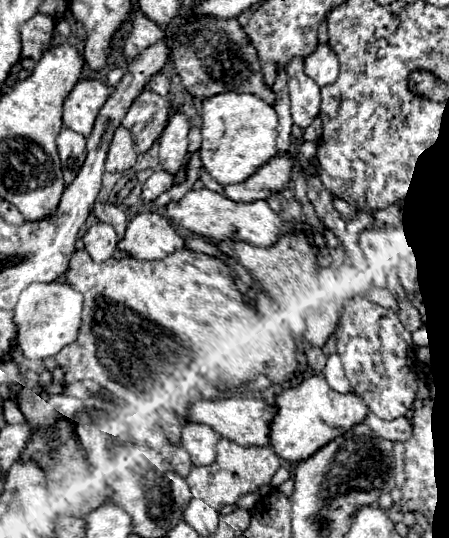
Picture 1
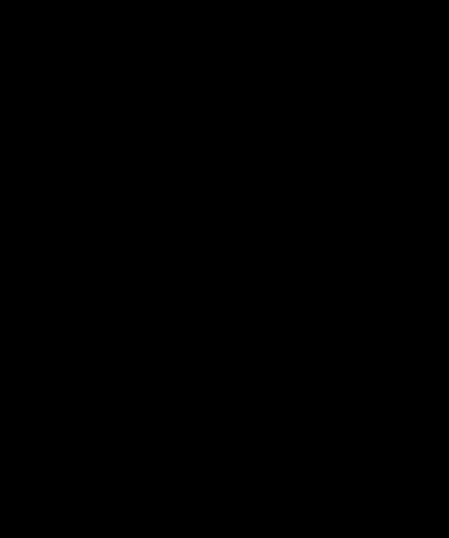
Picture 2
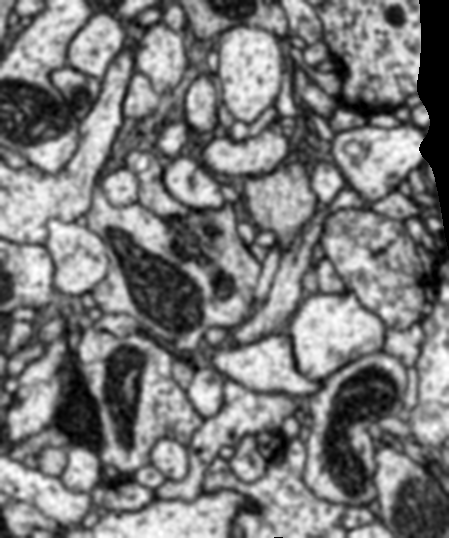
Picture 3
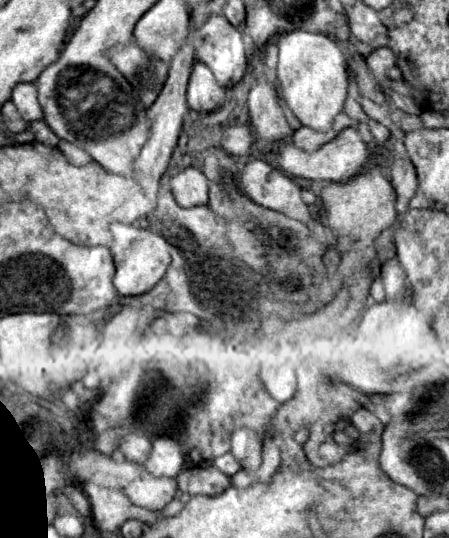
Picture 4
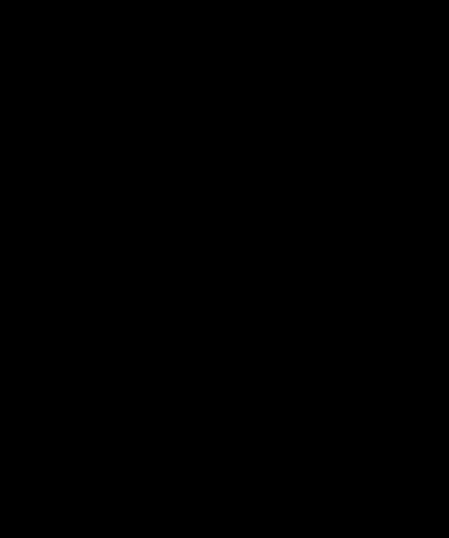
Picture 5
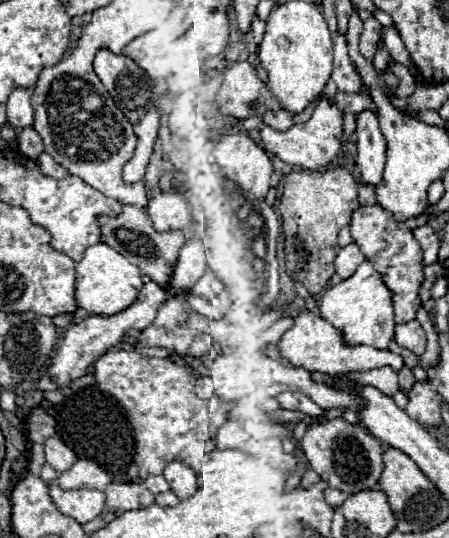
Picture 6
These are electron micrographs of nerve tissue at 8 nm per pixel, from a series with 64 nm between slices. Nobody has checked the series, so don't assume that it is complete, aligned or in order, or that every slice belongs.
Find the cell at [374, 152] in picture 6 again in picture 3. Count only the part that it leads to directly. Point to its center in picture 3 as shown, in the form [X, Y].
[327, 181]

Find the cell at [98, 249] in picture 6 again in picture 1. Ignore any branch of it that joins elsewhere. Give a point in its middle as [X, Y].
[50, 316]

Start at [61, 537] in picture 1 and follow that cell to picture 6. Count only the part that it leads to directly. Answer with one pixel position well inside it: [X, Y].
[58, 454]

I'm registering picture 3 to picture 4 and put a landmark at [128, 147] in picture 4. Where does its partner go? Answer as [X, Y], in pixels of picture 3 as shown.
[62, 152]

